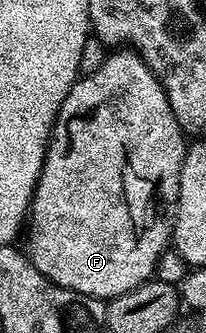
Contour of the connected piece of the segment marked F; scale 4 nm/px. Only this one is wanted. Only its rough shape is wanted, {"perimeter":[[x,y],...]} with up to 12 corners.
{"perimeter":[[131,49],[66,93],[26,216],[54,285],[169,250],[186,133]]}

